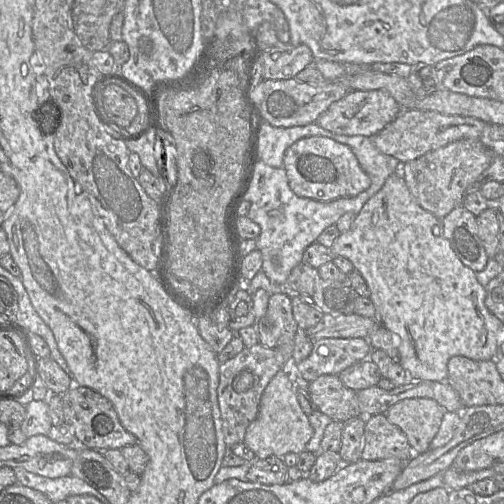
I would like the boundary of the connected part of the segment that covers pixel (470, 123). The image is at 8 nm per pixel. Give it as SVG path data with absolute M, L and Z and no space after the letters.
M402 109L390 124L373 136L373 143L381 152L406 163L460 139L479 139L486 125L489 123L471 116L450 115L429 110Z

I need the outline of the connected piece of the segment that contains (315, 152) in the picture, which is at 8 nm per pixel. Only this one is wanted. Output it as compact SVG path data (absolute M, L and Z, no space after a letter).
M323 136L305 137L292 144L285 152L284 168L287 171L290 188L297 196L319 201L354 197L368 189L371 185L369 175L361 168L350 146Z

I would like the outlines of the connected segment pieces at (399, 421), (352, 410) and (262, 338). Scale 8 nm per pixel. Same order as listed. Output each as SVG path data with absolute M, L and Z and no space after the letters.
M410 398L391 406L385 416L406 434L412 452L423 454L430 450L445 412L433 399Z
M321 375L309 384L312 405L332 420L347 422L362 416L357 391L346 387L338 375Z
M287 293L270 295L265 315L253 326L258 331L259 343L266 347L276 349L286 343L293 342L299 326L293 316L291 297Z

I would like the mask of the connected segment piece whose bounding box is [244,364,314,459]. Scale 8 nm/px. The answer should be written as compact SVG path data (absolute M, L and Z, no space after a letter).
M293 365L278 371L266 386L260 401L256 419L248 426L245 444L259 459L269 456L284 456L287 453L300 454L314 434L309 418L302 410L296 395L297 385L290 379Z

